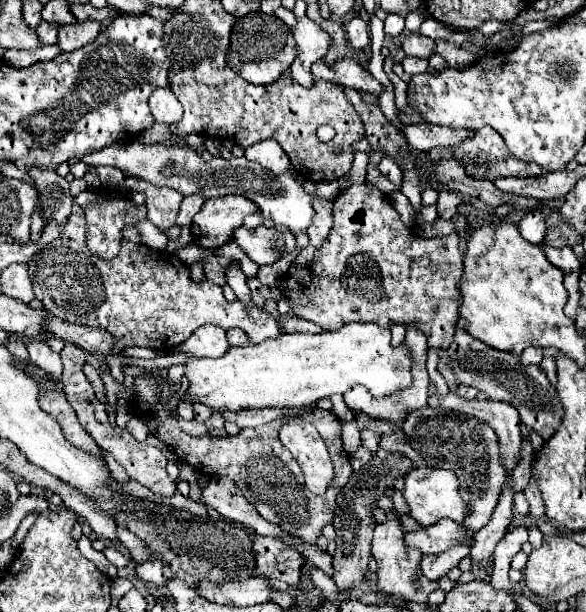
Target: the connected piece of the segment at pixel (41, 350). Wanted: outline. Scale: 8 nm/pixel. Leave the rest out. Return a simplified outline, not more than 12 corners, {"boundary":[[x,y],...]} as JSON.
{"boundary":[[46,341],[28,343],[30,361],[54,381],[62,379],[62,361]]}

